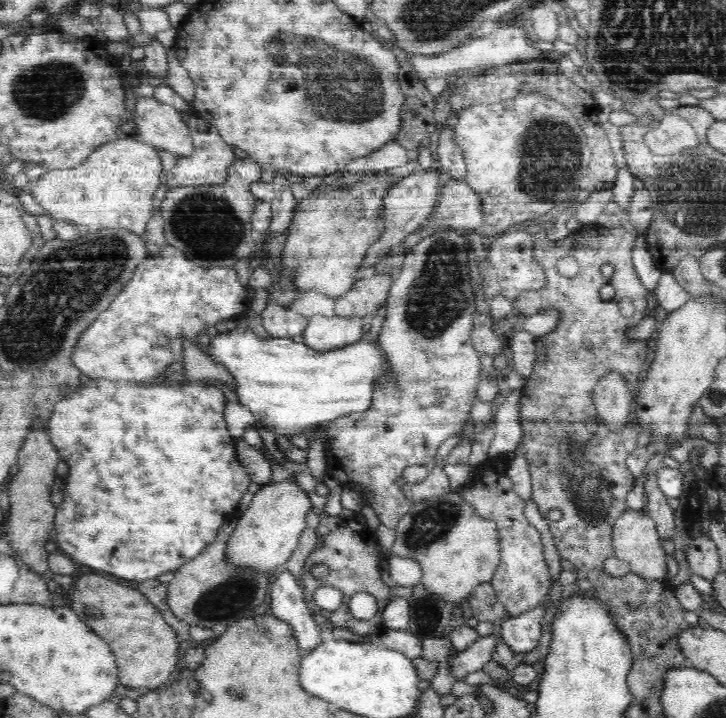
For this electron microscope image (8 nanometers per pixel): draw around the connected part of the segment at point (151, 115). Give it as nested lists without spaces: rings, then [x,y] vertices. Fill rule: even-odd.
[[[138,96],[133,113],[137,137],[144,142],[171,152],[177,157],[188,156],[194,150],[187,123],[171,105],[160,103],[153,96]]]

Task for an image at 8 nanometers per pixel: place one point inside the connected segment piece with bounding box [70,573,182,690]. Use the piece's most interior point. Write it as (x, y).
(146, 649)

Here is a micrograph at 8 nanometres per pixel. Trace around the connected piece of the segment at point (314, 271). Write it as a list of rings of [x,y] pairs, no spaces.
[[[366,172],[362,180],[350,186],[350,192],[328,192],[324,198],[304,198],[295,206],[293,221],[286,234],[283,254],[289,266],[300,266],[300,276],[295,279],[300,292],[316,291],[336,302],[359,278],[361,264],[369,246],[380,238],[384,228],[378,224],[382,218],[382,196],[396,180],[388,180],[386,172],[374,176]]]

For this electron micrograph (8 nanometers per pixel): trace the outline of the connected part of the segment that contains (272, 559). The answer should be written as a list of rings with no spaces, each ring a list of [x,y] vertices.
[[[274,484],[264,486],[254,496],[252,506],[242,512],[238,518],[235,532],[232,533],[228,548],[228,557],[234,565],[254,567],[258,571],[270,571],[286,568],[292,552],[298,546],[301,532],[306,525],[306,514],[312,510],[306,492],[298,490],[294,484]]]

